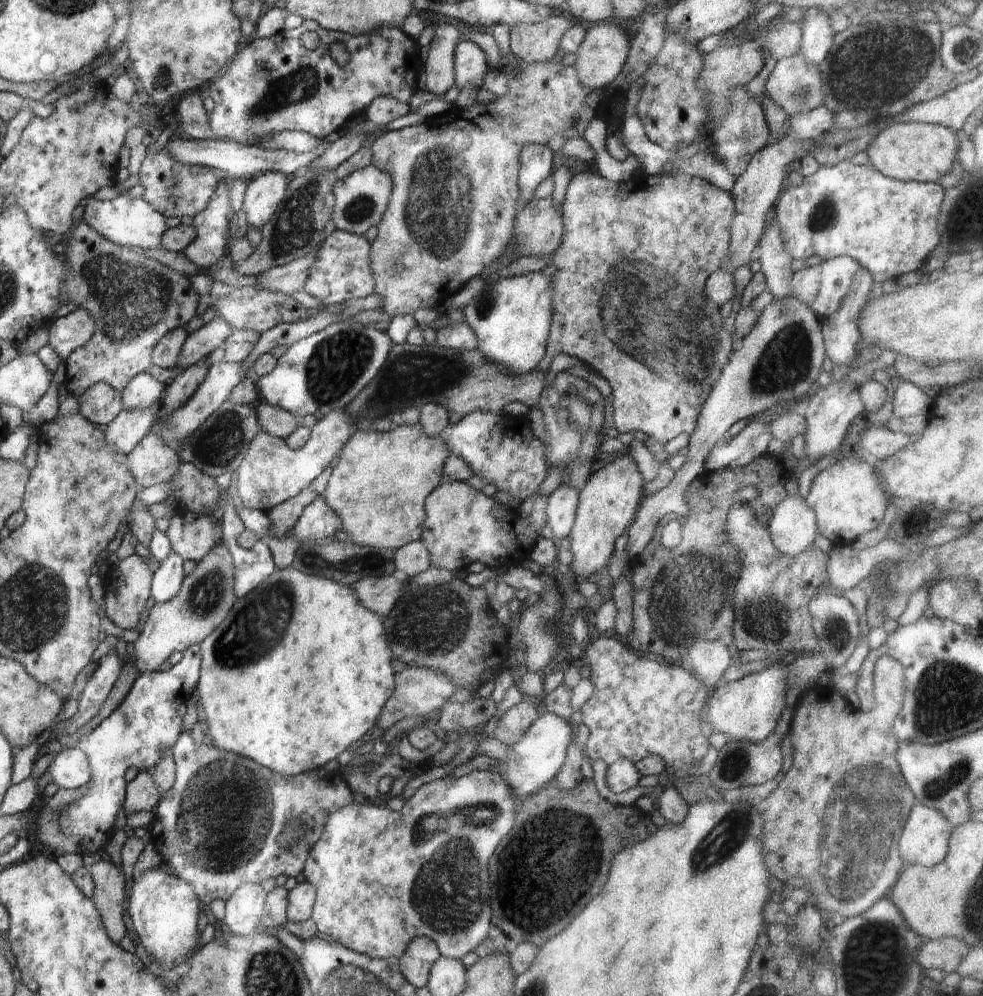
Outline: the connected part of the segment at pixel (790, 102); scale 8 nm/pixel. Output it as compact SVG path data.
M800 53L791 57L781 58L769 75L765 84L765 94L789 118L792 115L810 112L812 109L822 107L824 93L822 92L822 79L819 75L818 66L807 63Z

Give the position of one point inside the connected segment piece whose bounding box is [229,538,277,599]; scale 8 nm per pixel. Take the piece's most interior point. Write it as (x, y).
(253, 565)

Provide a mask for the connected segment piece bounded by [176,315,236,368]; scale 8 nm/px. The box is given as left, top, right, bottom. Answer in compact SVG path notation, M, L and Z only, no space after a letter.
M216 315L210 322L201 324L198 329L188 335L181 348L181 358L177 367L190 367L208 358L215 348L222 346L225 340L235 331L220 315Z

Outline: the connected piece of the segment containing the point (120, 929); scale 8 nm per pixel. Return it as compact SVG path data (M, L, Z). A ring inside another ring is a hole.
M100 859L88 870L93 878L92 899L109 937L114 943L119 943L129 927L126 921L129 884L124 870L108 859Z

